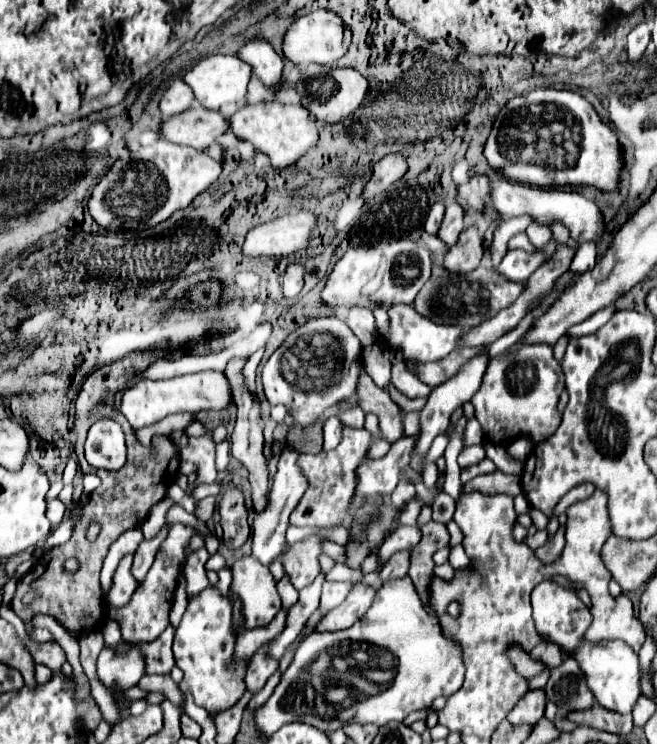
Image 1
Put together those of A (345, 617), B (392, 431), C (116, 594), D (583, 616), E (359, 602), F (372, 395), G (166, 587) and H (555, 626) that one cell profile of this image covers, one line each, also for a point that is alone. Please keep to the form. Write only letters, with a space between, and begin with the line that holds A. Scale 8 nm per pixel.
A E
B F
C
D H
G

